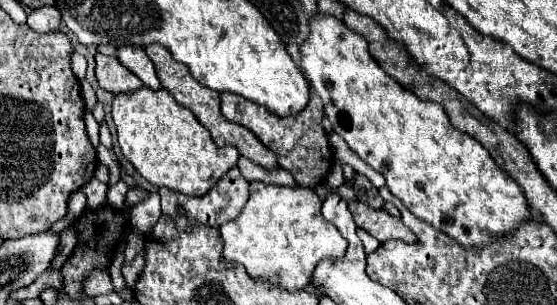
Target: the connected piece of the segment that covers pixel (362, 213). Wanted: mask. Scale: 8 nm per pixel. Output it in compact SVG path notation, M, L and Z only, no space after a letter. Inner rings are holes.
M355 200L355 202L349 202L349 212L353 214L355 224L359 228L367 230L379 242L385 242L385 240L391 240L391 238L403 240L407 244L417 242L415 240L417 236L399 218L393 218L385 210L375 210L375 208Z

